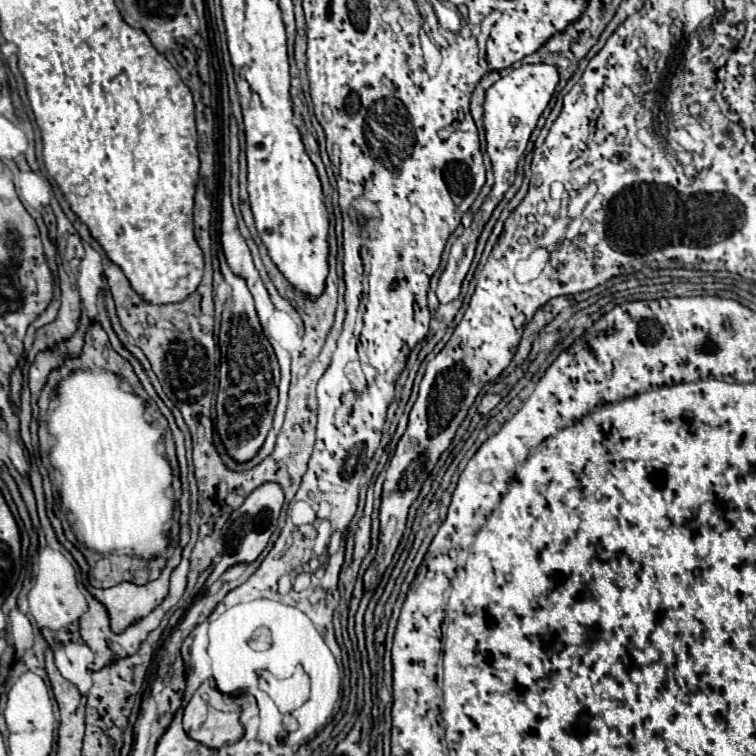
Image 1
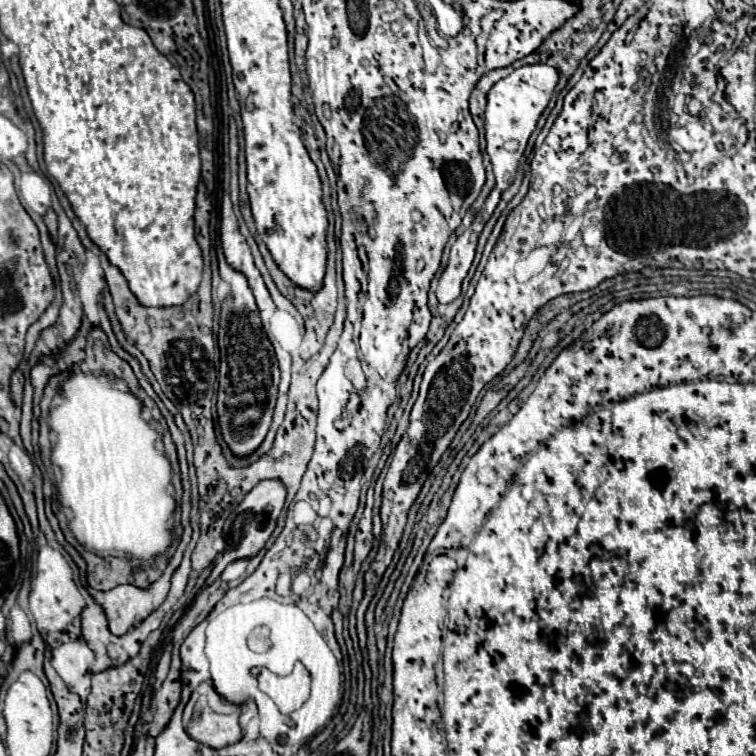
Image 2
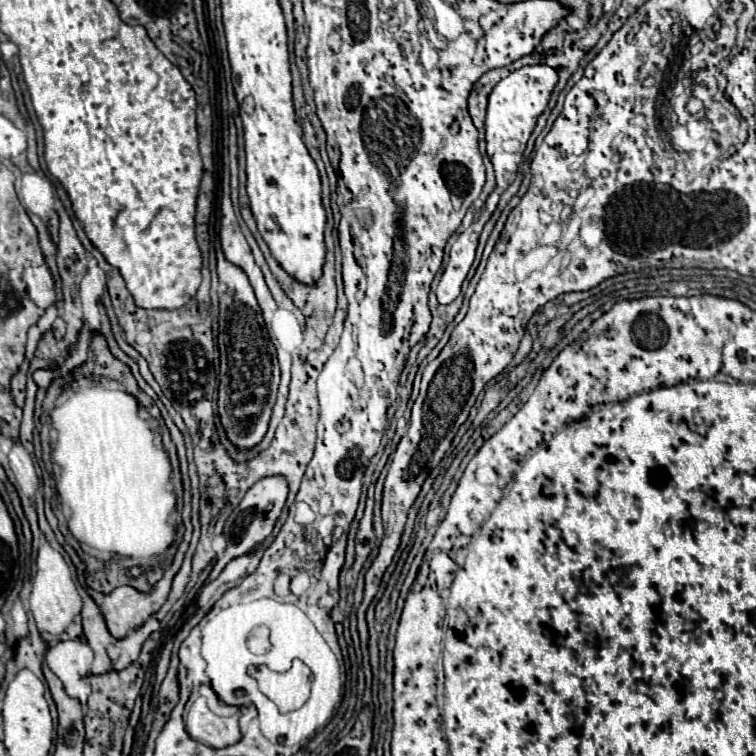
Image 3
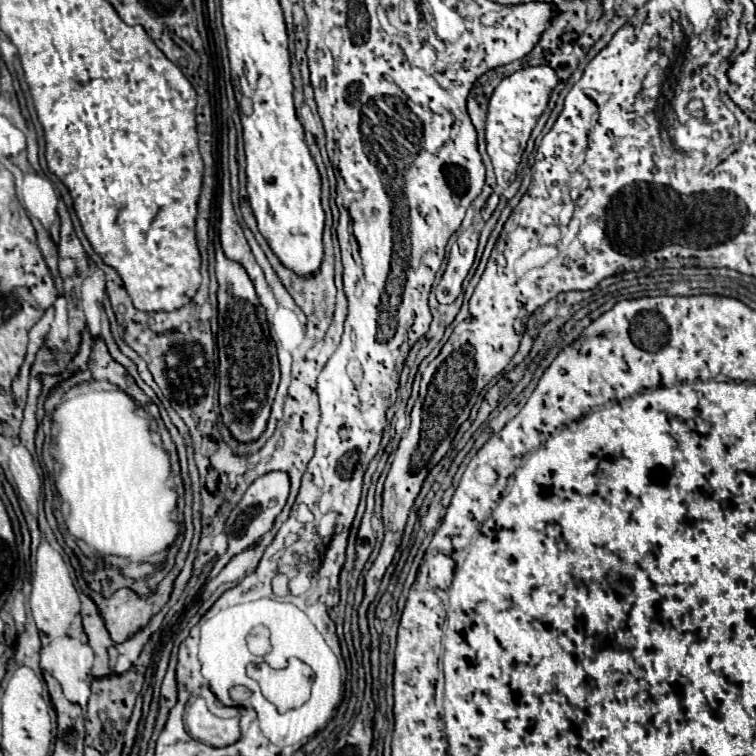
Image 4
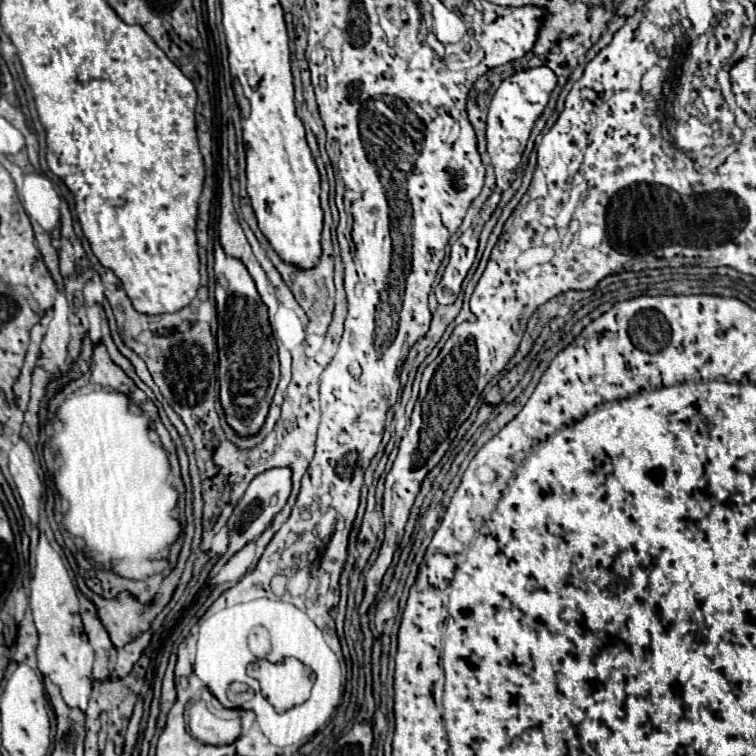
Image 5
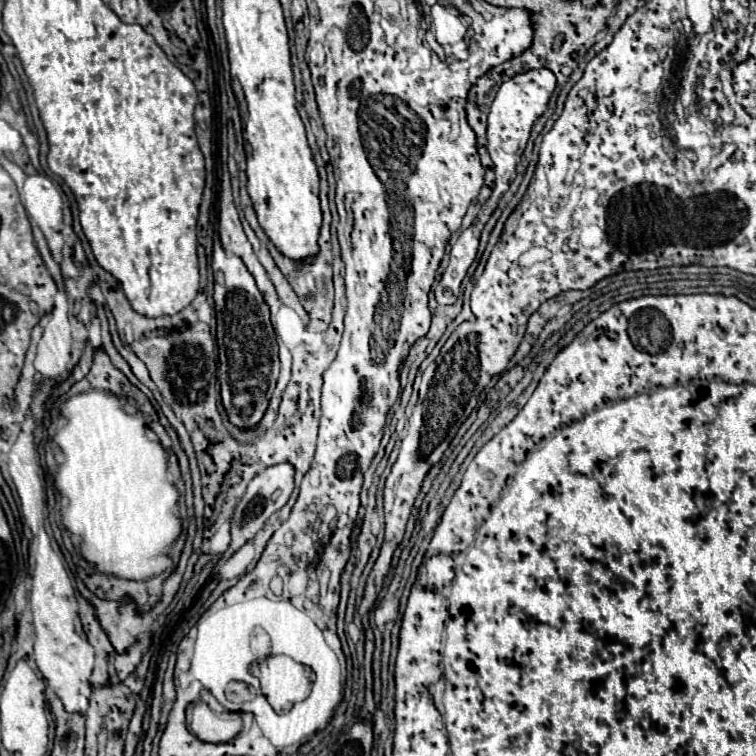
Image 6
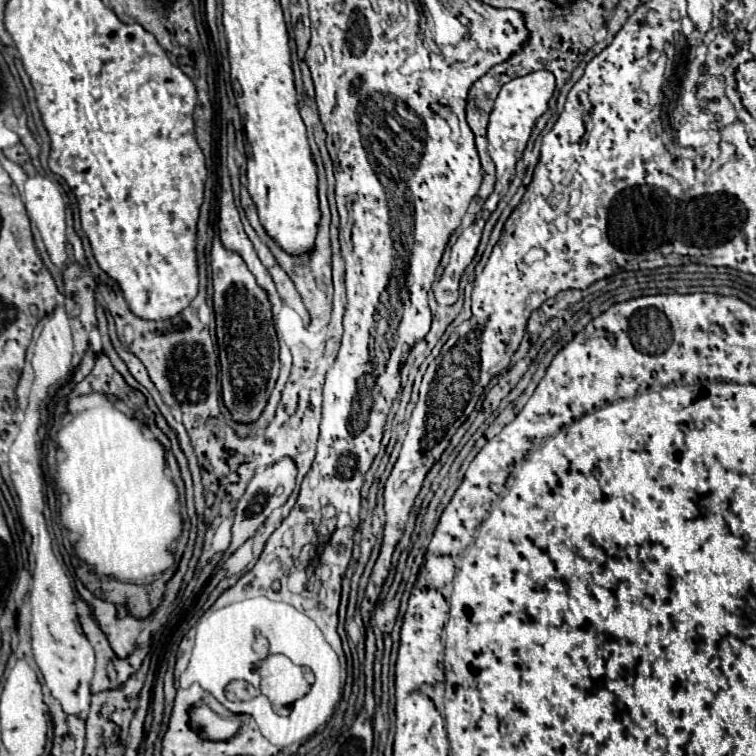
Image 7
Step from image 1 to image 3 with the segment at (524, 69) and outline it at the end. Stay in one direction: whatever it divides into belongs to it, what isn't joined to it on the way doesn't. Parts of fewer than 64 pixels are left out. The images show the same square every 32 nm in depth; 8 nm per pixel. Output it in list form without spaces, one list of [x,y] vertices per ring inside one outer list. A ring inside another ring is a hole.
[[[546,64],[522,66],[512,74],[508,74],[506,78],[502,78],[490,92],[488,110],[486,110],[486,142],[488,142],[488,156],[494,166],[498,190],[506,190],[514,182],[526,142],[536,126],[538,116],[548,106],[556,82],[558,82],[556,70]]]

